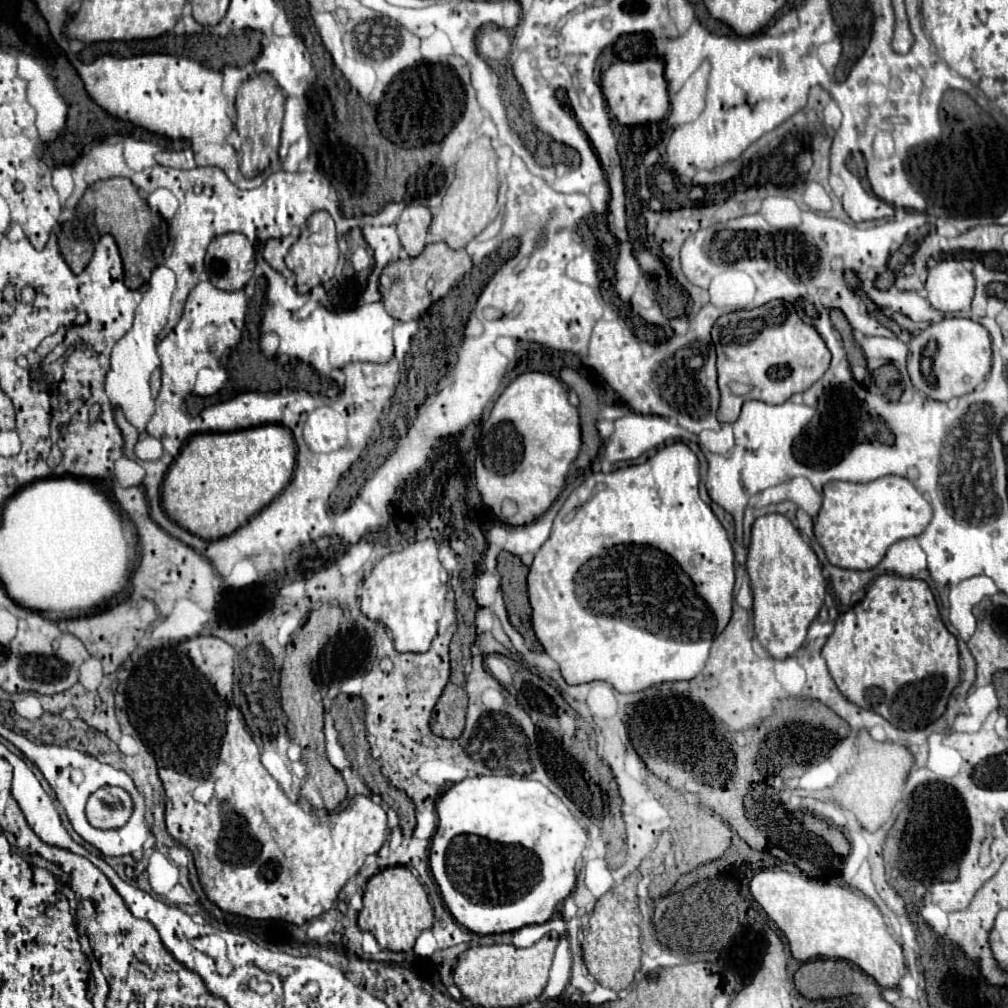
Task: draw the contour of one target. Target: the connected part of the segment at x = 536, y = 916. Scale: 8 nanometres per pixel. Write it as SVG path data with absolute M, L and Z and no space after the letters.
M473 776L473 778L463 778L461 782L453 784L449 790L443 792L443 796L437 802L437 816L439 816L439 824L437 824L437 832L431 840L431 854L429 854L429 866L433 872L433 878L441 890L441 898L445 902L445 906L449 908L449 912L453 914L453 918L465 926L467 930L485 936L485 934L501 934L501 932L513 932L519 930L523 926L531 926L531 924L543 924L551 918L551 914L555 912L555 906L559 902L563 902L571 890L575 888L575 864L581 858L581 852L587 844L587 834L585 830L579 826L579 822L573 818L573 814L569 812L569 808L547 788L543 786L539 780L533 778L515 778L515 776Z

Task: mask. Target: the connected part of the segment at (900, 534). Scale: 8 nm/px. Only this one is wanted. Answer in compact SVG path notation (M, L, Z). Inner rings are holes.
M883 476L869 484L829 482L823 486L823 506L815 520L815 538L833 566L869 570L883 560L891 544L919 536L929 520L929 502L907 478Z

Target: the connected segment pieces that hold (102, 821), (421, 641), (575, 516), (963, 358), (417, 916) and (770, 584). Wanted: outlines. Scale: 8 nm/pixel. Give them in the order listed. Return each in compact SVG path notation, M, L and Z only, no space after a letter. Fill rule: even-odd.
M115 786L99 788L89 796L85 806L89 824L99 830L121 828L129 820L131 812L133 812L131 796L123 788Z
M433 538L419 540L407 548L385 556L373 572L363 580L359 598L367 618L383 622L391 632L397 652L425 652L437 636L437 624L445 610L447 572L439 560L437 542Z
M675 442L659 450L653 458L649 458L643 464L625 466L609 474L603 472L591 474L581 486L577 486L569 494L569 498L561 506L559 514L555 516L551 538L535 554L535 560L529 568L527 584L529 584L529 602L533 610L531 620L533 620L535 636L545 648L545 652L561 666L561 676L565 678L567 684L585 684L593 680L603 680L613 684L617 692L629 694L629 692L641 692L661 682L691 680L703 670L709 658L711 642L715 640L715 636L723 632L723 628L731 618L735 572L733 572L733 550L725 534L725 528L715 518L711 508L699 498L697 486L699 486L697 456L683 442Z
M945 318L937 324L931 324L911 340L907 370L913 386L933 400L947 402L951 398L969 394L991 370L989 332L969 318Z
M403 866L385 868L367 882L363 894L363 910L359 912L359 928L371 932L381 948L393 952L409 952L413 950L413 944L421 930L431 928L431 924L431 904L421 882L411 874L411 870Z
M765 514L753 522L747 550L747 574L753 590L753 626L759 642L773 658L789 658L803 646L807 630L819 614L825 598L822 568L791 520L783 514Z

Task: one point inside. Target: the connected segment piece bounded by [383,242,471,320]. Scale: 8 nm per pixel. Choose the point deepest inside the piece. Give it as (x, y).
(438, 268)

